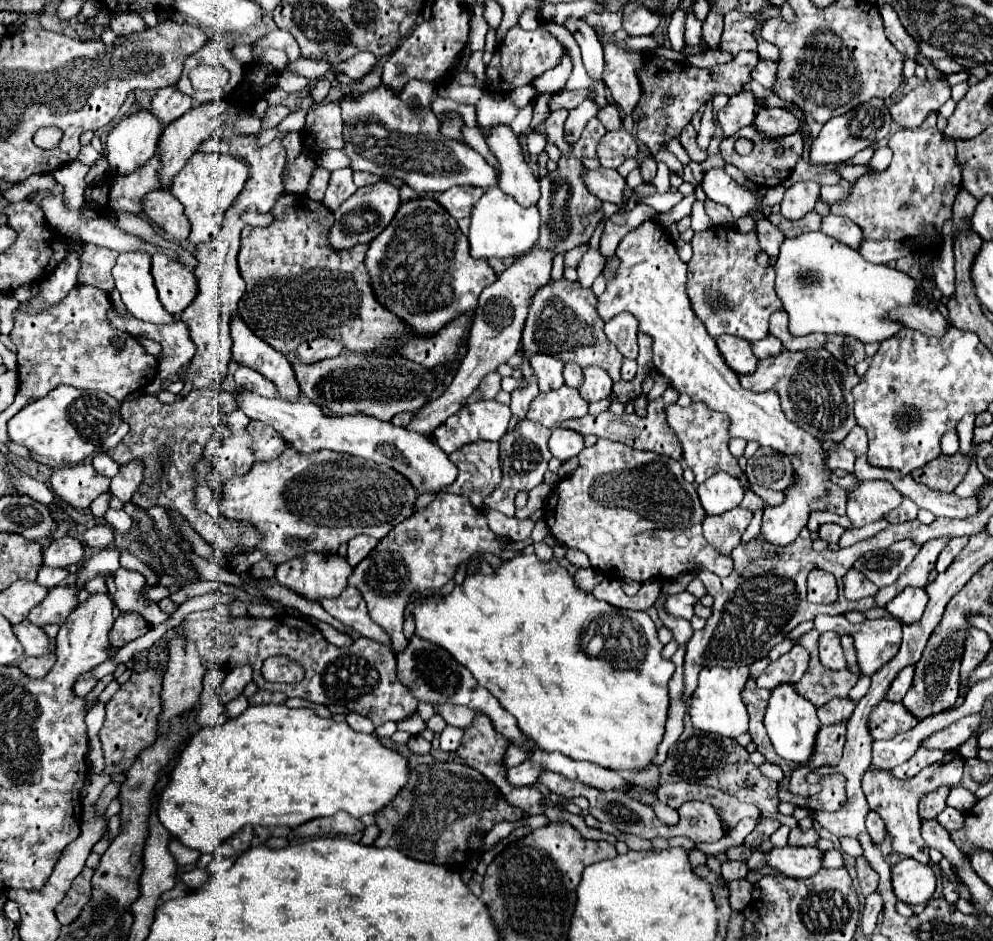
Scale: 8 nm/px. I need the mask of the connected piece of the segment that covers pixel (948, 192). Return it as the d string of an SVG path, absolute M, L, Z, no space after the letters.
M931 113L919 127L893 133L887 147L893 151L889 169L857 179L847 201L831 205L831 213L849 217L861 227L863 237L873 241L923 239L927 225L933 227L937 235L943 235L943 223L951 219L951 207L961 189L961 171L955 163L955 143L943 139L937 129L937 115Z

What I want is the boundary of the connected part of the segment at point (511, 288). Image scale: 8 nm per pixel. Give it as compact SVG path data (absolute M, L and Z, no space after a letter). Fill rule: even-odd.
M533 249L529 255L521 257L509 269L505 269L501 275L497 275L497 281L493 285L483 289L483 293L479 297L479 305L475 309L475 319L473 319L473 327L471 327L471 335L469 335L467 355L461 361L455 379L451 381L447 391L441 397L429 401L407 423L405 429L417 431L417 433L433 433L435 427L439 427L447 417L455 415L467 403L467 397L471 395L473 389L477 389L479 381L487 373L495 371L497 365L505 363L519 349L521 331L523 331L523 325L525 325L525 319L527 319L531 297L535 295L535 291L539 287L549 283L551 261L553 261L553 253L551 251Z

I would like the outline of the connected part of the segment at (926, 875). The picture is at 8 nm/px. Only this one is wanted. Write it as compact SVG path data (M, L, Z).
M901 859L891 867L891 883L899 901L921 905L933 897L937 877L931 865L921 865L913 859Z

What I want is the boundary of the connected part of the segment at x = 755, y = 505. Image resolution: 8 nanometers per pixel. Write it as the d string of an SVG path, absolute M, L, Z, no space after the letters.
M753 491L749 493L745 493L745 497L743 497L743 501L741 501L741 507L745 507L745 509L751 509L751 511L757 511L757 509L765 509L765 507L769 507L759 495L755 495Z

